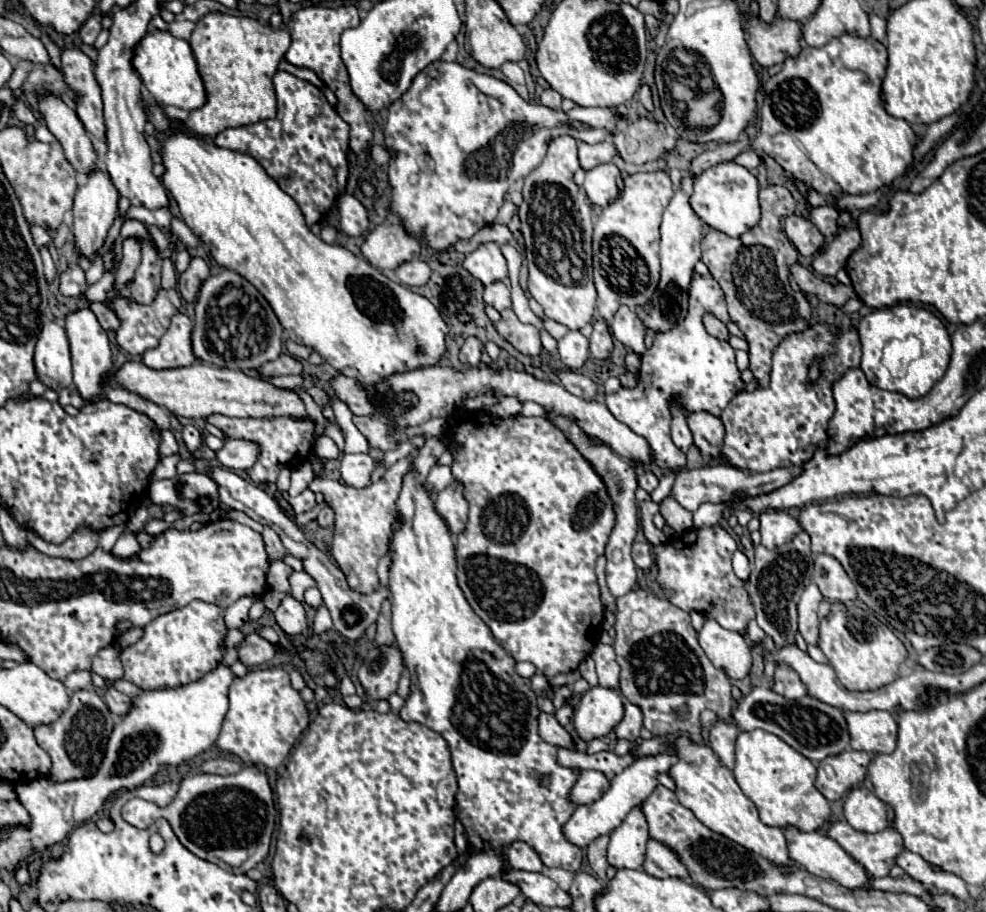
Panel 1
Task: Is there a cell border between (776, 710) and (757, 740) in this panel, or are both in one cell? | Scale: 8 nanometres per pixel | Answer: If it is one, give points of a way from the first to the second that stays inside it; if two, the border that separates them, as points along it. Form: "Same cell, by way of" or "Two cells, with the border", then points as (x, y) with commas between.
Two cells, with the border (740, 731), (763, 729), (763, 731), (773, 733), (779, 739), (783, 739), (787, 745), (791, 745), (795, 751), (798, 751), (816, 764)

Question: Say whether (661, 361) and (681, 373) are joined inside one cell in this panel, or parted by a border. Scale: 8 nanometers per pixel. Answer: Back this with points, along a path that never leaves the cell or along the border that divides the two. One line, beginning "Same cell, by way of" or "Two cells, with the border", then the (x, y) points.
Same cell, by way of (673, 364)

